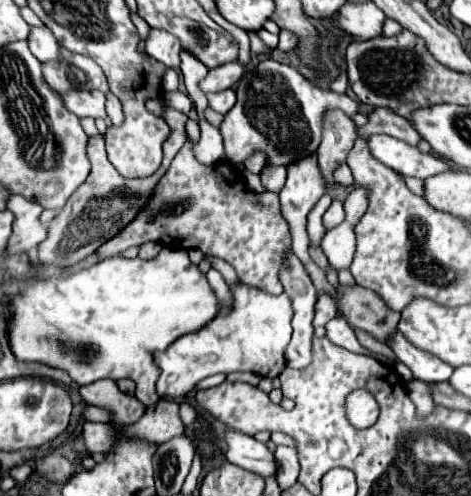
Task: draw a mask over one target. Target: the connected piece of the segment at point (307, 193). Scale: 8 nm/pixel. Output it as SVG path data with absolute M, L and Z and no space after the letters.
M309 154L309 156L305 156L305 158L301 158L299 162L293 162L293 164L287 166L287 180L285 180L283 190L279 192L279 200L281 200L283 218L287 220L287 224L289 224L289 228L291 228L292 250L304 264L318 294L322 291L327 292L327 294L335 300L337 297L335 288L327 281L324 271L320 269L309 256L309 237L307 230L305 230L309 210L311 210L311 208L315 206L315 202L325 194L325 182L323 182L323 180L325 180L325 178L323 178L323 174L321 174L321 170L319 170L317 154Z

